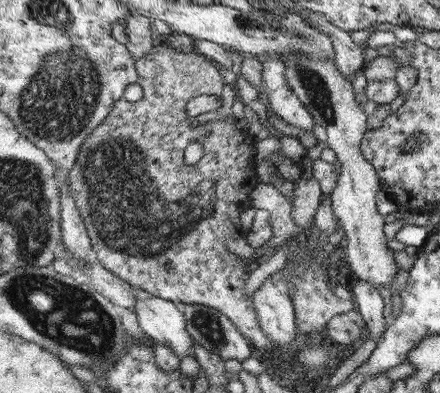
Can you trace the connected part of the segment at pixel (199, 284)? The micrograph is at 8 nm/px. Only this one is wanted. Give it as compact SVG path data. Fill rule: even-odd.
M163 45L154 47L146 57L139 58L138 61L139 81L143 90L143 97L135 102L126 100L124 97L114 105L113 111L101 125L95 128L89 136L86 137L85 143L79 150L78 157L74 161L73 167L69 171L70 196L74 197L75 205L78 206L79 215L86 224L86 229L90 234L92 249L97 254L97 261L108 269L112 274L119 277L123 281L130 283L135 288L141 289L144 293L152 294L155 297L165 299L167 301L181 301L184 303L195 303L208 305L213 309L226 314L228 318L237 326L239 331L249 339L250 345L254 348L260 348L259 353L262 355L262 361L269 361L269 368L272 369L273 375L283 375L283 361L279 358L280 353L276 350L276 345L270 340L270 337L264 332L258 320L258 313L254 306L253 295L245 294L245 281L250 272L255 269L255 264L247 259L234 255L227 249L227 243L234 239L247 238L248 231L241 226L239 215L241 211L252 207L252 191L260 184L259 175L257 175L257 167L259 161L255 157L255 149L253 144L255 138L249 134L249 131L239 129L239 121L235 121L234 116L223 117L223 120L199 124L198 121L193 123L189 120L189 115L185 108L187 102L193 97L199 95L217 95L221 98L221 89L227 89L227 77L223 77L225 69L220 66L219 61L206 57L203 53L197 51L192 53L182 53L179 49L171 49L171 45ZM189 143L201 143L204 148L204 156L194 165L185 164L185 147Z

